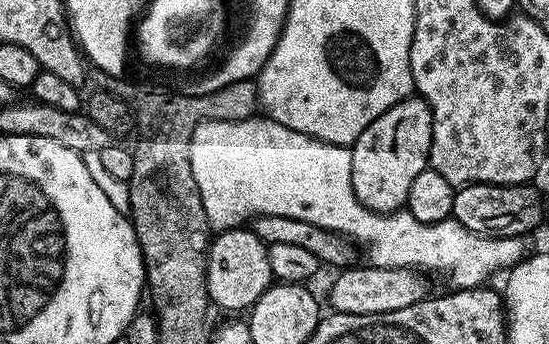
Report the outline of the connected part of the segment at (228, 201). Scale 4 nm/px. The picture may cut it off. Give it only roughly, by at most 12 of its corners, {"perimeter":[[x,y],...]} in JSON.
{"perimeter":[[205,120],[188,171],[214,230],[284,214],[375,268],[485,285],[521,239],[368,210],[349,147]]}

